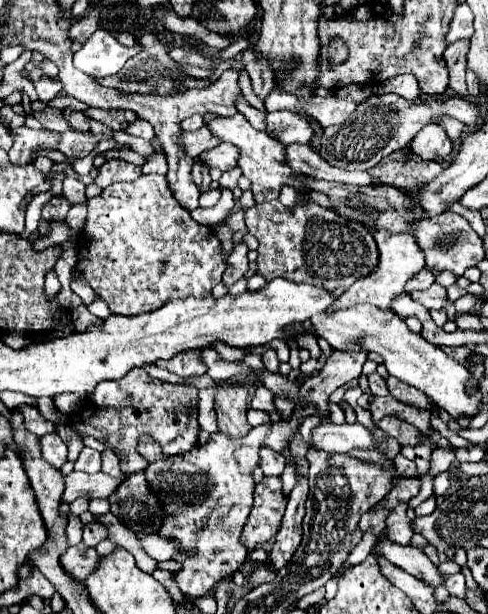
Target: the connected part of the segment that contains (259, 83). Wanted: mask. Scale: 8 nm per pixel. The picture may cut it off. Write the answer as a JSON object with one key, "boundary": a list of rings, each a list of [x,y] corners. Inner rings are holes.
{"boundary":[[[247,48],[243,52],[243,66],[247,68],[249,76],[251,76],[251,84],[253,84],[253,92],[257,94],[259,100],[265,102],[265,96],[269,96],[271,88],[275,86],[273,80],[273,72],[269,70],[267,62],[263,58],[257,58],[257,54],[253,52],[253,48]]]}

